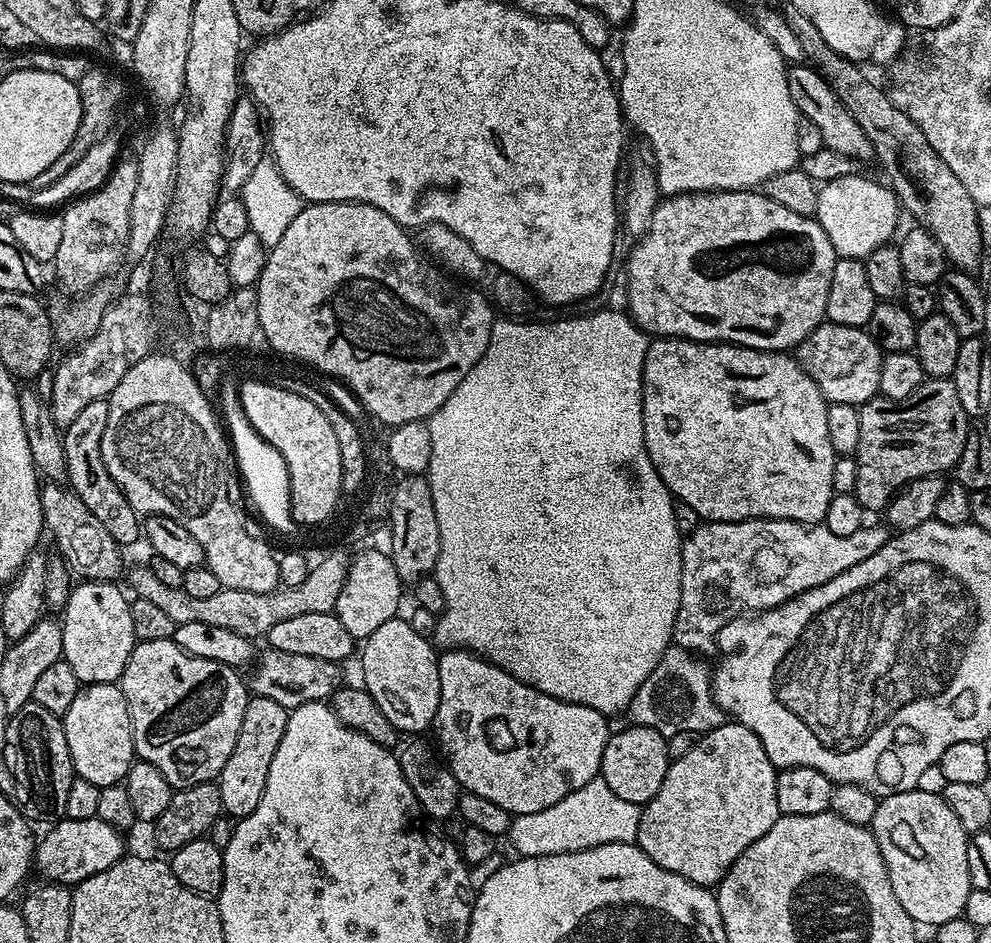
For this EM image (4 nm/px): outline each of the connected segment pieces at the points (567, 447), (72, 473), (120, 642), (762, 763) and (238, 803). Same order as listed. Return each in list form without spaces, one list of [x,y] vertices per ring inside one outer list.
[[[592,312],[589,316],[576,316],[573,320],[556,320],[553,324],[517,322],[512,318],[497,319],[492,325],[490,342],[480,361],[472,367],[470,374],[466,374],[466,378],[462,378],[462,382],[458,382],[454,394],[450,394],[450,398],[444,405],[426,421],[430,430],[430,466],[426,479],[434,498],[434,514],[438,518],[438,530],[440,531],[440,553],[434,575],[438,586],[442,586],[442,598],[446,598],[443,617],[436,621],[435,643],[444,650],[462,648],[474,652],[478,656],[483,656],[491,664],[497,664],[499,668],[506,670],[511,676],[518,678],[522,684],[538,689],[542,694],[552,696],[555,700],[590,706],[609,718],[615,718],[619,712],[624,714],[629,711],[632,699],[638,694],[639,687],[646,682],[646,678],[649,678],[651,672],[658,666],[664,651],[673,643],[672,631],[678,616],[680,591],[682,590],[682,554],[680,553],[682,531],[680,532],[679,526],[676,525],[677,505],[674,503],[672,493],[662,482],[654,462],[650,462],[650,454],[644,445],[644,363],[650,340],[644,329],[637,326],[631,315],[621,312]]]
[[[107,399],[90,402],[78,414],[72,423],[64,428],[63,449],[66,450],[67,483],[78,494],[82,502],[89,507],[98,522],[109,531],[116,544],[127,548],[142,534],[142,524],[139,513],[129,504],[129,500],[122,494],[121,488],[110,477],[102,461],[101,442],[105,433],[106,419],[109,418],[109,404]]]
[[[90,580],[79,585],[80,604],[72,598],[64,603],[62,616],[65,617],[60,625],[62,659],[68,663],[70,670],[74,670],[81,685],[117,683],[138,643],[134,622],[130,619],[130,600],[124,597],[125,589],[120,589],[120,586],[116,582]]]
[[[723,722],[717,728],[703,733],[689,752],[675,757],[669,763],[666,778],[662,778],[662,786],[658,786],[658,794],[654,794],[654,798],[643,805],[635,843],[651,860],[658,862],[658,866],[662,866],[695,884],[719,885],[720,881],[724,879],[724,875],[730,870],[730,866],[734,866],[734,862],[739,856],[754,842],[758,842],[758,838],[762,838],[762,834],[766,834],[766,830],[770,830],[770,826],[774,826],[776,819],[781,816],[778,810],[778,794],[776,793],[777,775],[778,769],[772,765],[770,758],[766,758],[766,750],[762,746],[758,734],[754,734],[754,730],[742,726],[739,722]]]
[[[253,695],[249,699],[246,714],[242,714],[242,730],[238,730],[238,742],[234,742],[234,750],[230,750],[230,758],[226,758],[226,766],[222,766],[218,777],[220,806],[227,815],[243,818],[251,814],[254,806],[258,806],[262,790],[266,790],[266,774],[270,774],[270,762],[274,762],[282,734],[286,734],[288,713],[289,709],[283,708],[272,698]]]

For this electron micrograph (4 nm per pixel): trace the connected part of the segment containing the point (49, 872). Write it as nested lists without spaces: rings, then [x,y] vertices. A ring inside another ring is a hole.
[[[94,818],[81,820],[63,819],[47,829],[44,837],[39,837],[34,848],[34,868],[44,875],[45,881],[65,886],[75,886],[86,878],[98,874],[102,870],[110,870],[119,860],[124,859],[126,849],[121,829],[110,826],[110,822],[102,822]]]

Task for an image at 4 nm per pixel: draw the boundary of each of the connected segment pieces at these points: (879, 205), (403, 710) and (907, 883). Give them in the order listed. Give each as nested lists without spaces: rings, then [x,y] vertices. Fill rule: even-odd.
[[[857,174],[823,181],[818,189],[814,218],[822,226],[826,238],[830,238],[837,257],[864,260],[893,239],[891,236],[896,232],[902,209],[897,193],[887,183],[879,184]]]
[[[397,618],[390,622],[382,622],[374,634],[363,641],[360,652],[360,672],[364,675],[362,686],[378,702],[382,714],[394,722],[397,732],[401,734],[424,734],[424,731],[433,727],[438,714],[438,702],[440,701],[440,683],[438,682],[438,659],[437,649],[433,641],[418,634],[407,619]]]
[[[920,791],[883,797],[870,827],[886,862],[894,898],[898,898],[902,910],[906,910],[917,925],[939,926],[961,919],[966,898],[972,893],[970,870],[966,866],[970,834],[939,791]]]

